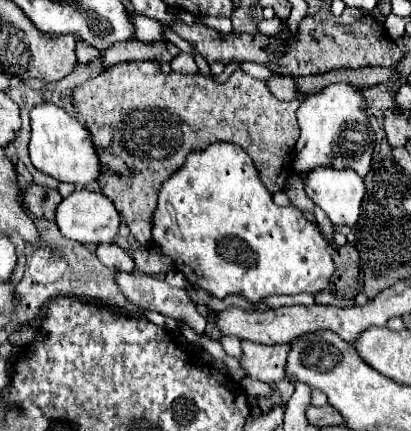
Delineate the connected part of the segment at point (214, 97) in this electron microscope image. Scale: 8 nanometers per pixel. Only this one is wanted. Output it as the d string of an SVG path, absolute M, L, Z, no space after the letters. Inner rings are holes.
M150 60L120 62L100 72L96 78L88 80L82 88L76 88L74 106L82 110L80 116L86 120L88 132L92 136L100 160L100 176L96 180L100 184L100 192L114 202L118 214L128 224L130 234L142 246L152 244L152 226L154 226L152 218L160 186L186 162L186 156L190 152L204 150L214 142L238 144L252 158L262 184L274 194L284 188L290 176L292 150L300 134L296 122L296 110L300 102L298 100L280 102L270 94L268 86L262 80L244 74L242 70L236 70L226 82L220 84L202 74L180 74L180 72L162 74L160 64Z

